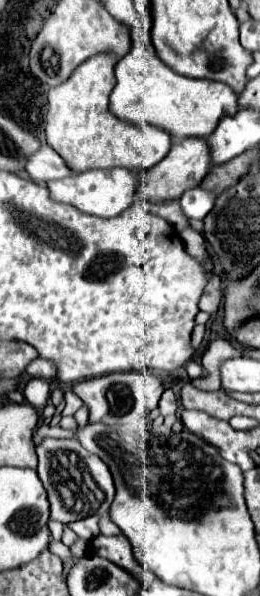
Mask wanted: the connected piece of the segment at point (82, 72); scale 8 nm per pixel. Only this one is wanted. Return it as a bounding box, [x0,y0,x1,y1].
[47,55,171,173]

